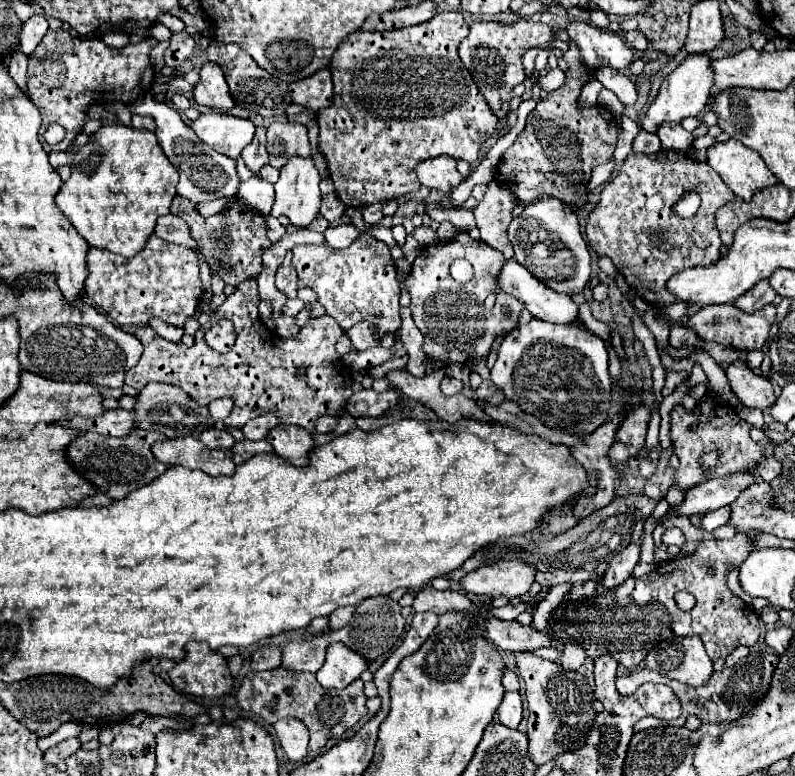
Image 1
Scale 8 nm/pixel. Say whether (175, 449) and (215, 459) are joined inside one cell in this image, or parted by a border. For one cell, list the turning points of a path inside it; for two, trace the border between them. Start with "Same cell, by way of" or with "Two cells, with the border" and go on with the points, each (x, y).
Same cell, by way of (195, 456)

